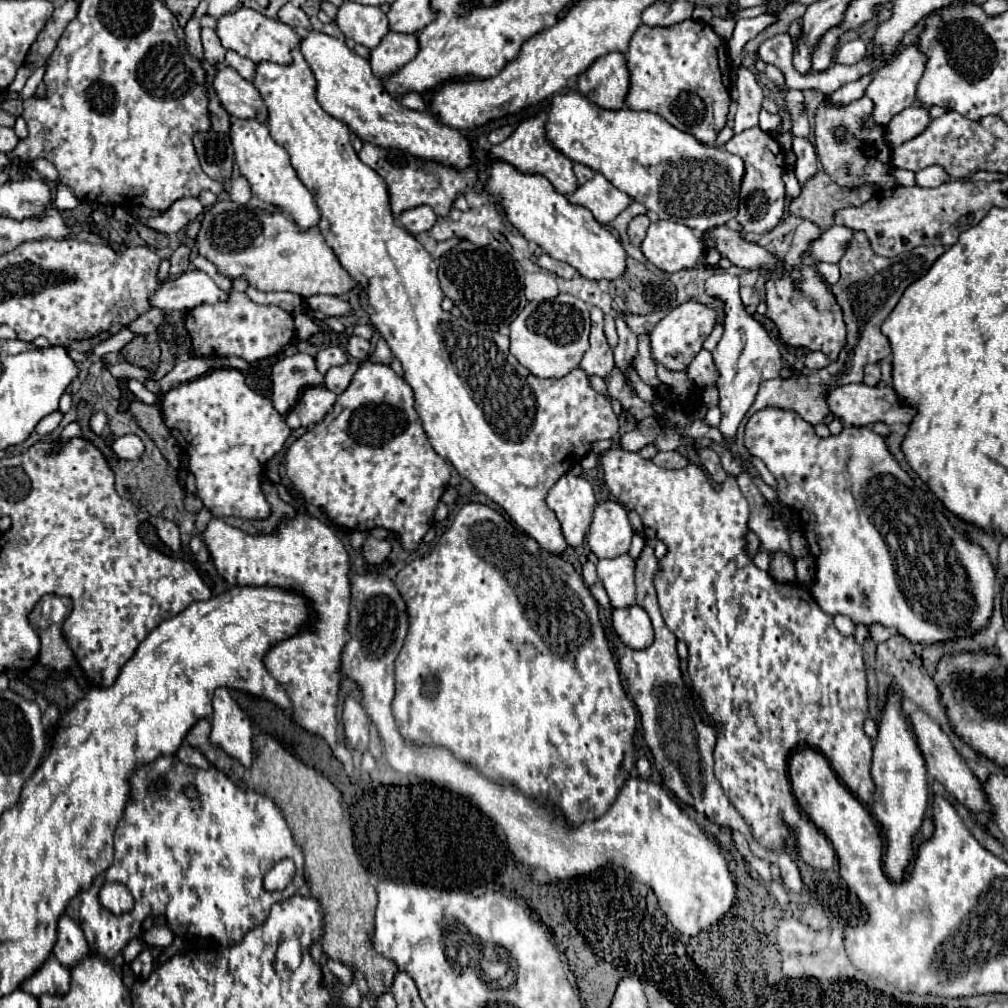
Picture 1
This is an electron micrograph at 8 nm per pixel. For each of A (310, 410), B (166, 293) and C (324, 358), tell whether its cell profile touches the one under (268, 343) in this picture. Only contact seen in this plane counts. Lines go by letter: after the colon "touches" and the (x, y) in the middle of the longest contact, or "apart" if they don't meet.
A: apart
B: touches (209, 303)
C: apart

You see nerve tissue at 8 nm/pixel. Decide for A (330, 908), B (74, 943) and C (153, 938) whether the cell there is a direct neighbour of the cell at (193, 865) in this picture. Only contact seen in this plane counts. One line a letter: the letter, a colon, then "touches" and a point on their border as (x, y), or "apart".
A: touches (274, 805)
B: touches (80, 929)
C: touches (171, 930)

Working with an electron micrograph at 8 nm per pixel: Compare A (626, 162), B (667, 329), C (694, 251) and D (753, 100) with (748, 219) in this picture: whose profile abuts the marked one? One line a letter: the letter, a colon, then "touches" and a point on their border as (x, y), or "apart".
A: touches (742, 178)
B: apart
C: apart
D: touches (747, 129)

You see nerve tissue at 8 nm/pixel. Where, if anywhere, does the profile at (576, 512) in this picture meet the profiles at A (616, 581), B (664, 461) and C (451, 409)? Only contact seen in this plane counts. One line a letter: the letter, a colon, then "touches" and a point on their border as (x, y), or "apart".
A: apart
B: apart
C: touches (553, 511)

